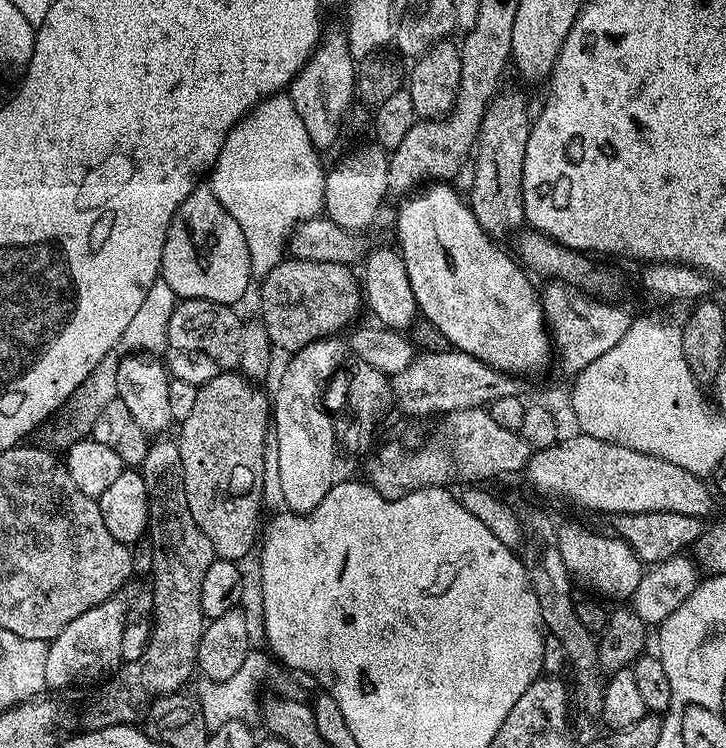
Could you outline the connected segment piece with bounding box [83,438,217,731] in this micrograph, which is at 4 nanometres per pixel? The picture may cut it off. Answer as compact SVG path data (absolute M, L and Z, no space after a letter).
M156 438L146 450L146 458L139 465L138 471L146 482L148 495L148 530L147 539L152 539L152 620L150 619L150 635L146 650L141 656L121 663L112 673L110 679L87 706L84 712L83 727L94 729L108 728L111 725L137 725L148 714L150 706L160 696L177 692L185 687L184 683L197 671L198 642L202 642L202 634L206 617L202 610L202 578L206 578L206 570L210 570L213 560L217 559L214 546L206 534L194 522L194 514L190 514L190 506L186 502L184 489L184 471L182 470L182 454L179 443L175 439Z

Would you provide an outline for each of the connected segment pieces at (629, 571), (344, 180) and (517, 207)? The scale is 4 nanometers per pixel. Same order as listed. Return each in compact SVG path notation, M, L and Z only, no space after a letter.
M578 524L561 527L558 535L562 562L566 562L566 570L579 589L582 587L590 591L587 593L596 596L602 594L610 598L624 598L624 600L633 595L643 576L644 564L626 541L614 534L609 534L609 536L594 534Z
M369 142L365 148L356 148L349 156L344 156L333 168L327 169L324 177L324 207L328 219L333 220L347 232L363 233L376 220L384 196L388 190L388 162L390 156L375 142Z
M504 90L485 108L480 133L476 135L474 163L471 165L472 187L466 199L474 218L478 218L478 226L482 226L482 230L486 230L486 234L497 242L504 242L512 231L515 233L526 222L522 170L531 129L532 120L528 116L528 104L523 94Z

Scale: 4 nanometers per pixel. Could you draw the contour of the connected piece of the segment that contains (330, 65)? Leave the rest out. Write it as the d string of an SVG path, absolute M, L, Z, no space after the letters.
M343 31L323 33L322 39L312 51L312 56L302 66L300 73L292 79L290 95L298 118L306 126L312 145L317 150L332 148L340 136L340 127L344 124L344 115L348 112L356 91L356 63L353 59L348 37Z

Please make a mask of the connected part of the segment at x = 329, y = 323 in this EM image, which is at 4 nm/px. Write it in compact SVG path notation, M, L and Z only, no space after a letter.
M285 258L281 260L270 274L259 281L260 313L259 319L266 326L273 345L277 349L285 348L285 353L296 352L302 346L310 346L310 342L318 342L325 338L335 337L340 331L362 312L362 284L351 267L338 262L306 262Z

